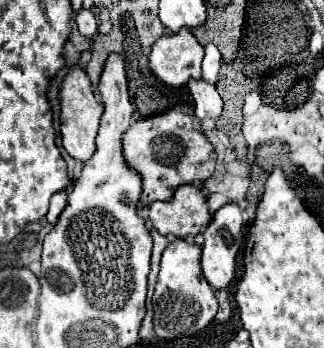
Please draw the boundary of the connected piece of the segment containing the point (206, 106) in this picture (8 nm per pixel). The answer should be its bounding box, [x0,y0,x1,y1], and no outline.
[188,80,222,120]

